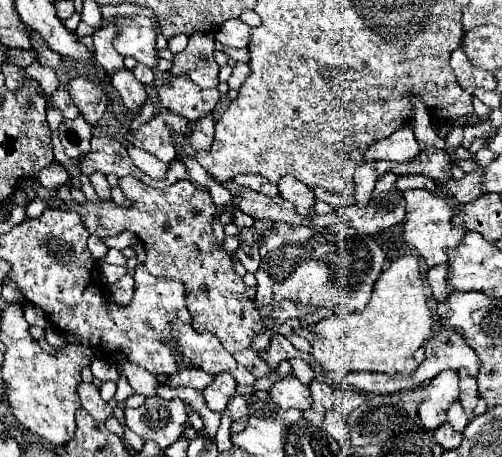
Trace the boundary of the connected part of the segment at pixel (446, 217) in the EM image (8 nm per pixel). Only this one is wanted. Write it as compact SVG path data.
M426 189L404 191L406 199L406 219L404 219L404 241L412 245L428 263L428 267L446 263L446 249L460 245L466 229L464 225L454 225L452 217L456 213L456 203L448 195L434 195Z

